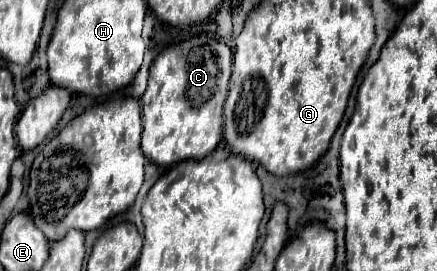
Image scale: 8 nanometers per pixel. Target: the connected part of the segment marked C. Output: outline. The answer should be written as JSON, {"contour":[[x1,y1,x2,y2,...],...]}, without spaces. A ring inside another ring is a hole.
{"contour":[[198,35,164,47,150,65,142,107,142,153,156,165,172,167,186,159,204,159,222,139,222,107,232,73,232,49,214,37]]}

